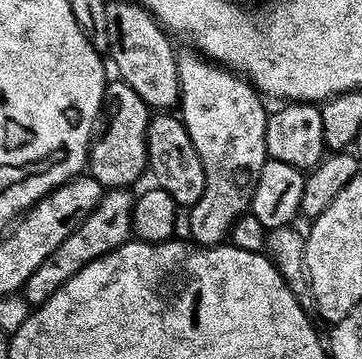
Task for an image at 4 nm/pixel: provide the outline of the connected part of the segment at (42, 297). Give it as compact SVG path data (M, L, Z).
M108 190L94 209L85 216L82 224L71 232L55 250L51 251L43 264L33 271L33 275L21 290L28 306L44 305L51 298L51 294L72 278L81 267L111 253L117 246L130 240L133 225L133 197L129 194L128 190Z

